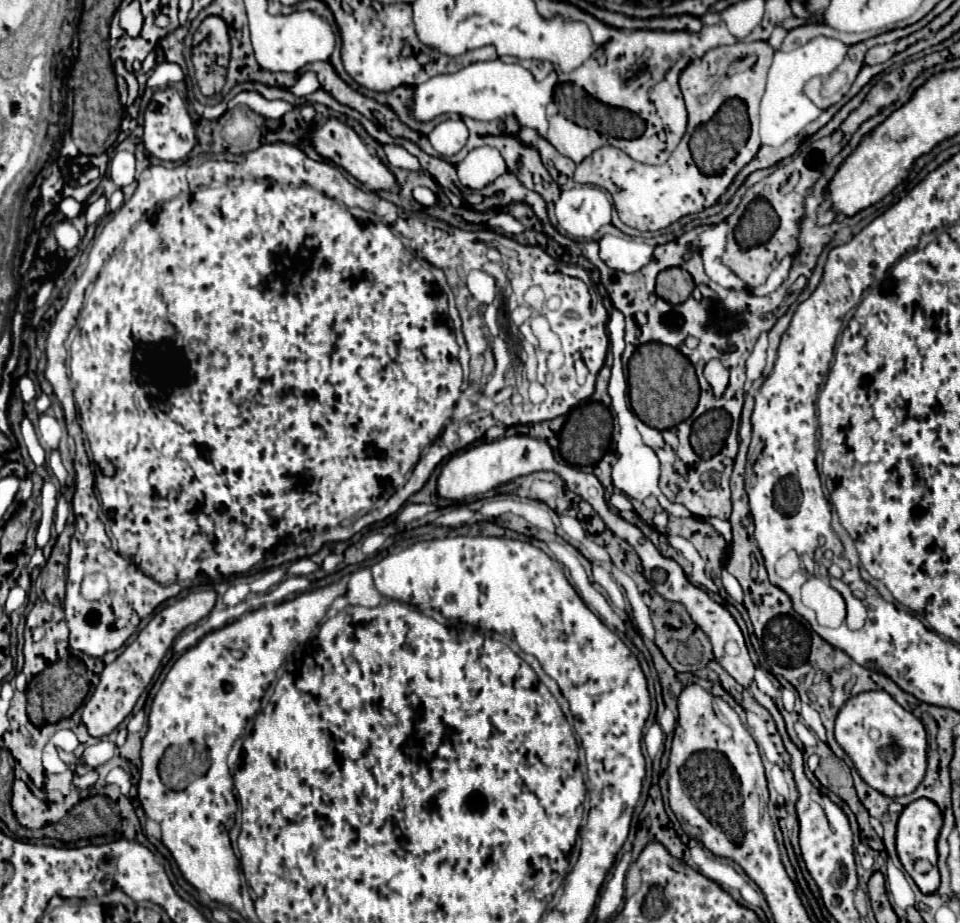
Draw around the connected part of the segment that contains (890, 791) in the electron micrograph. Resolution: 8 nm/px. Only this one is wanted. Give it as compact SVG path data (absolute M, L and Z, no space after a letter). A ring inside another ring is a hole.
M883 690L861 692L843 704L835 720L835 740L853 760L859 776L885 796L909 794L925 776L925 726Z

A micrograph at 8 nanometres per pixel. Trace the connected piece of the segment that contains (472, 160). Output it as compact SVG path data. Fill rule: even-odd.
M483 146L467 154L467 158L455 166L459 182L471 190L483 190L495 178L507 172L501 154L495 148Z

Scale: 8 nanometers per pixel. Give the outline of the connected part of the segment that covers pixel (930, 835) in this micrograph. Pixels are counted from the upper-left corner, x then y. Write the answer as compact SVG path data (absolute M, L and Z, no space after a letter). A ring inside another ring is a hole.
M915 800L909 808L905 808L899 816L897 822L897 834L895 834L895 844L897 844L897 854L903 864L903 868L909 872L909 876L915 880L921 892L933 894L939 888L939 872L937 872L937 848L935 840L941 830L941 812L939 808L929 802L929 800Z

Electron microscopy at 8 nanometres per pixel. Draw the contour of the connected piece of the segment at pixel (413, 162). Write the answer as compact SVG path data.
M385 146L385 154L387 154L387 160L393 168L405 168L413 174L419 174L421 172L421 164L415 156L411 156L405 148L401 146Z

